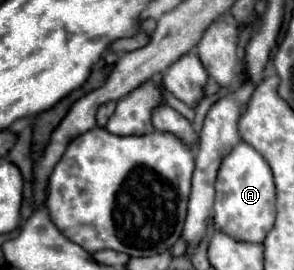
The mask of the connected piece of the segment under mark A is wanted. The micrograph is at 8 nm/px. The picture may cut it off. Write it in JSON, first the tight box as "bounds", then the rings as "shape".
{"bounds":[212,141,276,243],"shape":[[[240,141],[222,161],[216,177],[216,203],[212,215],[214,231],[236,241],[264,243],[276,219],[276,185],[266,159],[248,143]]]}

